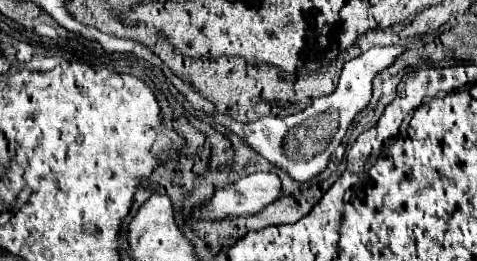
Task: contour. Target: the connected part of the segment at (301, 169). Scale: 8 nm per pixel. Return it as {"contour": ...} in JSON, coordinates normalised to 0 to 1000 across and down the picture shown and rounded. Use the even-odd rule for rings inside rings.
{"contour":[[[839,172],[780,180],[767,203],[725,234],[713,280],[713,318],[700,341],[700,356],[658,379],[658,395],[629,433],[616,433],[604,448],[558,448],[558,456],[541,456],[528,471],[499,471],[482,441],[461,441],[465,448],[461,471],[478,479],[478,494],[486,494],[499,525],[507,525],[553,609],[608,655],[608,670],[621,693],[646,693],[650,678],[683,648],[692,594],[717,548],[717,525],[730,479],[776,395],[780,303],[805,264],[813,264],[826,241],[826,226],[843,211],[847,195],[851,180],[839,180]]]}

